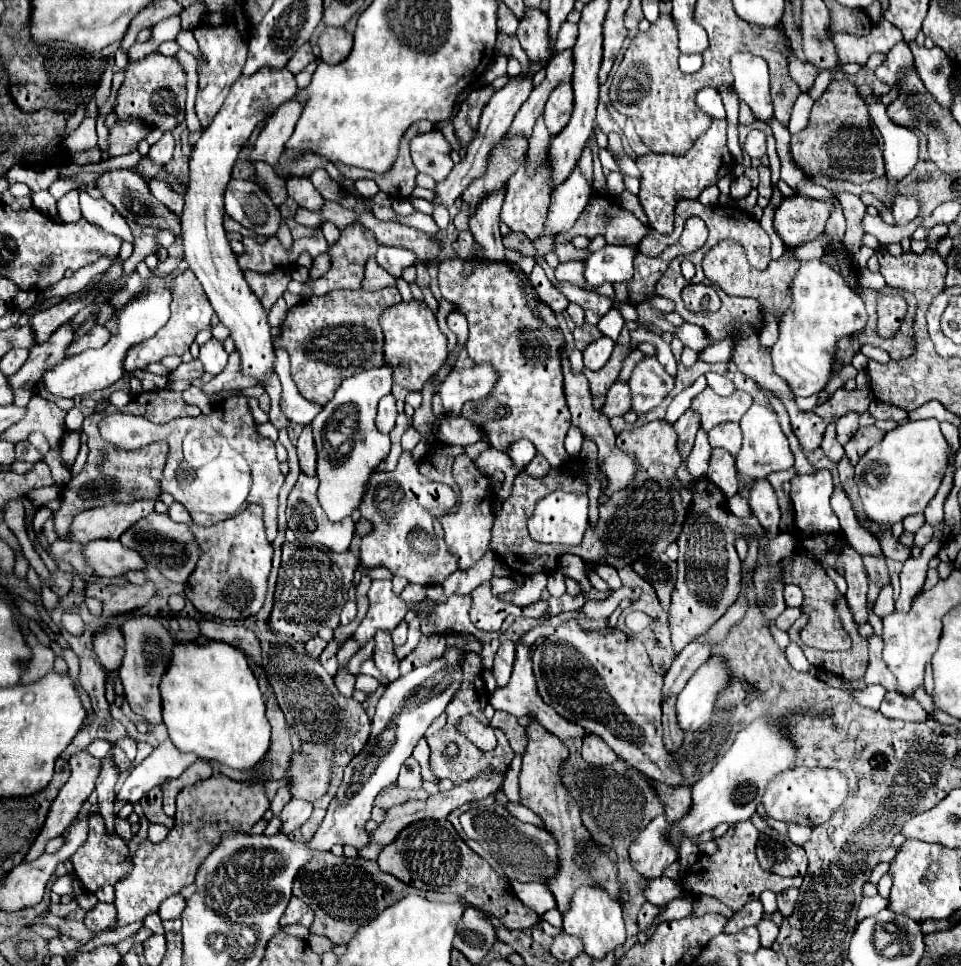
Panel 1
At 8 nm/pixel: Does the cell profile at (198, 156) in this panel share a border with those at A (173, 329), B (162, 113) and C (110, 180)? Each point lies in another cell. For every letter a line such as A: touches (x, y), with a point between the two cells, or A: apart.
A: touches (202, 288)
B: apart
C: touches (179, 226)

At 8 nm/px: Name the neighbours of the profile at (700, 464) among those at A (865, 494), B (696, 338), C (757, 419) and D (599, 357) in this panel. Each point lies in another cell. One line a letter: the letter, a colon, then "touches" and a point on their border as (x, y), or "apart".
A: apart
B: apart
C: apart
D: apart

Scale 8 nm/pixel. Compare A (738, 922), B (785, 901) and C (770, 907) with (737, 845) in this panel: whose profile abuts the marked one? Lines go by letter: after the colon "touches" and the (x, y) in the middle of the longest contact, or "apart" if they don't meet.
A: touches (745, 903)
B: touches (787, 889)
C: touches (770, 891)

